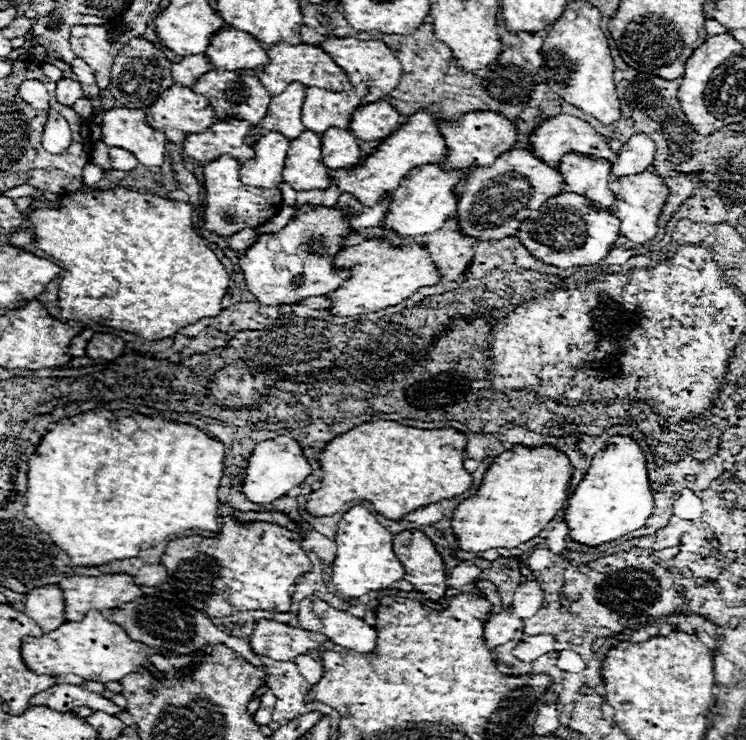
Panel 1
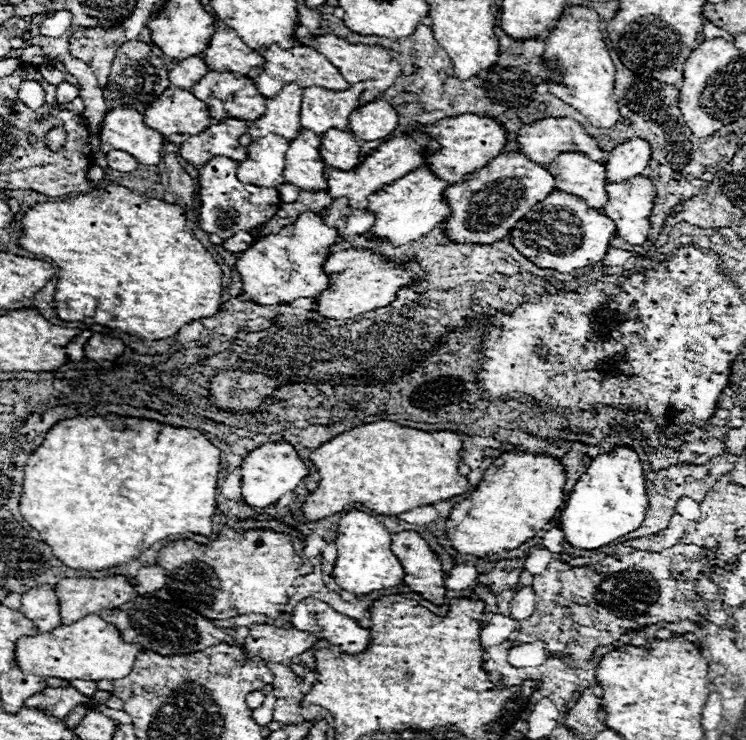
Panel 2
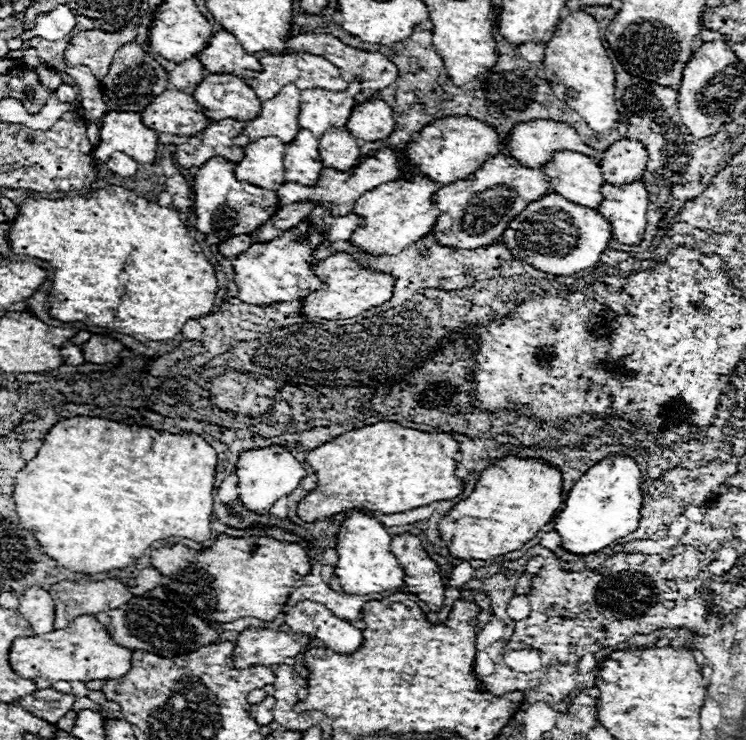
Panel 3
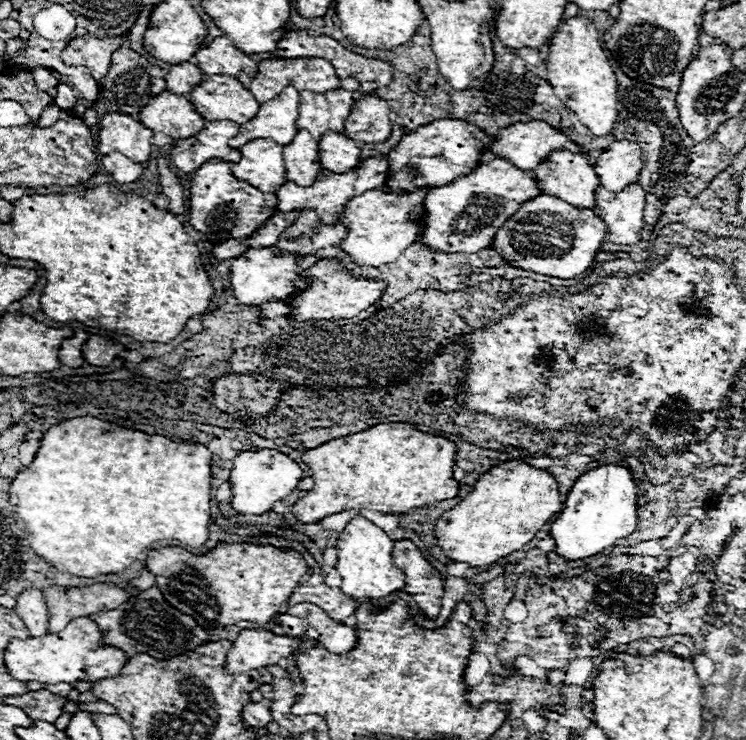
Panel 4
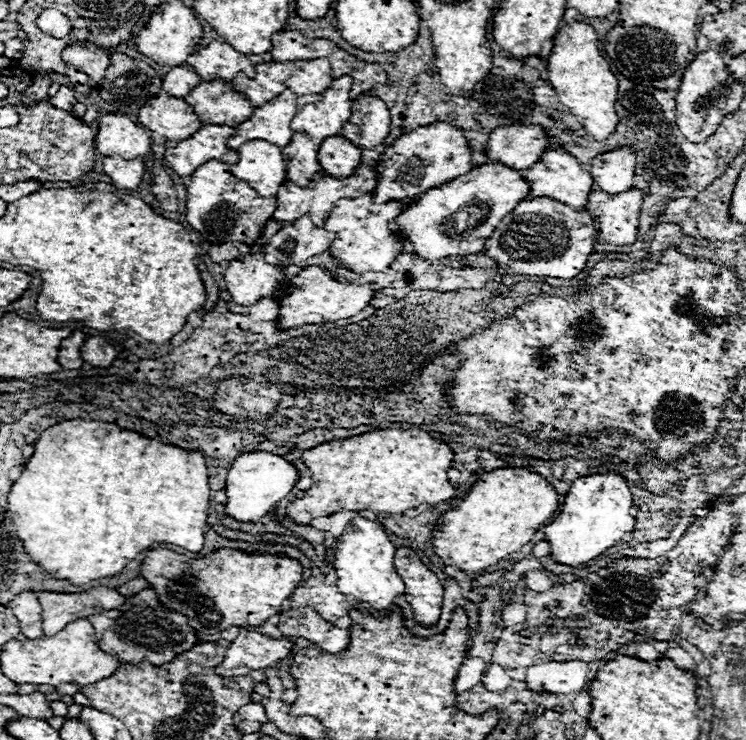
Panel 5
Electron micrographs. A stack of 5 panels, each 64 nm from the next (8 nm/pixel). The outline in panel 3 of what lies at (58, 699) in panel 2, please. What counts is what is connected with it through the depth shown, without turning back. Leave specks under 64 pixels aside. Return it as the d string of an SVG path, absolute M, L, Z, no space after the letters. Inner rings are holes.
M46 688L46 690L36 690L30 696L24 696L22 700L18 700L16 704L22 706L24 710L36 714L38 718L56 724L76 702L76 696L70 694L62 694L54 688Z

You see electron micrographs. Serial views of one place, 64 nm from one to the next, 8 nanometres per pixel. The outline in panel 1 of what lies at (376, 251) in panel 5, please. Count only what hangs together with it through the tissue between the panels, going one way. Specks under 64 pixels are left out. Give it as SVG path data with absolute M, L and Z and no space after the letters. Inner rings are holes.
M426 164L414 168L404 176L400 186L392 190L392 206L384 220L384 228L396 230L400 236L416 236L416 234L432 234L444 226L444 222L456 216L458 196L454 194L454 186L460 178L464 178L466 170L444 170L440 164Z

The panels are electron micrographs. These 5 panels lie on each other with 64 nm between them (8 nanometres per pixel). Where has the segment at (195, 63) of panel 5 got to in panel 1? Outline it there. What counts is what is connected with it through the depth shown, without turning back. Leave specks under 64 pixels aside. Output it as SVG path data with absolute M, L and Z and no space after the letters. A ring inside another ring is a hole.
M234 28L218 32L204 54L222 70L246 70L268 64L266 48L262 48L254 36Z

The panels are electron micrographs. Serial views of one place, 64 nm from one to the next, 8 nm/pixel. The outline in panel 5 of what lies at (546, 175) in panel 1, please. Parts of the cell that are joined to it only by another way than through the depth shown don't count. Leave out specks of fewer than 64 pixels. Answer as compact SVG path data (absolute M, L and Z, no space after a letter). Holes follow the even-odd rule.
M500 162L472 168L468 174L450 180L438 188L426 190L390 228L406 238L402 252L416 252L428 260L446 256L466 256L484 250L492 230L512 208L530 196L530 184L518 170Z

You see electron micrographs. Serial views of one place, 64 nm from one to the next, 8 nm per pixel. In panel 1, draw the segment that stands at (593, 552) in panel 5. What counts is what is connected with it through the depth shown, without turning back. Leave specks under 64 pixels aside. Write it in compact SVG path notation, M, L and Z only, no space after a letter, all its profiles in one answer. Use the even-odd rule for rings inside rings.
M610 436L606 448L592 458L584 480L568 498L564 520L568 522L572 540L598 546L642 528L650 518L652 508L654 496L640 444L630 436Z

